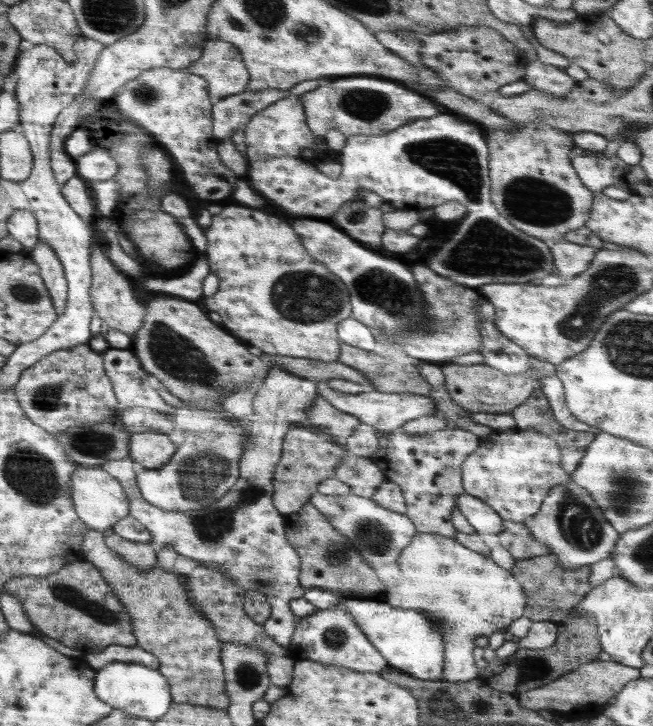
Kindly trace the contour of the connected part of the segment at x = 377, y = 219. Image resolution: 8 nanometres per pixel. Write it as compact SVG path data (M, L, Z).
M356 198L348 202L346 206L342 204L336 214L332 216L344 232L356 240L360 240L364 246L370 246L372 250L384 250L382 248L382 234L385 226L382 217L384 212L376 207L364 204L362 199Z

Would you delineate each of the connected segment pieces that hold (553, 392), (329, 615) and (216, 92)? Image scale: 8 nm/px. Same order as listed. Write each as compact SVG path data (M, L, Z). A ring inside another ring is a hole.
M556 375L541 379L541 384L543 385L541 391L547 397L553 416L559 425L577 432L592 432L595 436L599 434L598 428L576 419L570 413L565 402L561 381L556 378Z
M317 608L314 614L300 617L287 650L292 660L310 660L324 666L342 666L354 672L380 674L380 670L388 668L386 659L374 649L366 635L356 626L352 616L342 608Z
M218 38L207 41L202 56L187 70L206 80L212 102L216 97L230 97L243 92L250 80L240 49Z

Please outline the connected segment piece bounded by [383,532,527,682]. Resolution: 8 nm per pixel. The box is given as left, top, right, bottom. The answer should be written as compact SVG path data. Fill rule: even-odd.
M418 532L398 556L398 566L400 566L402 577L400 577L400 581L396 581L396 585L386 588L388 598L383 599L397 609L422 609L436 623L440 623L438 627L442 629L445 645L443 670L446 673L441 680L468 682L479 678L479 670L476 668L472 655L476 648L474 637L506 630L512 622L523 616L524 609L527 608L524 588L514 578L511 570L504 570L504 567L498 566L490 558L490 555L478 554L478 552L462 546L454 538L442 536L442 534Z

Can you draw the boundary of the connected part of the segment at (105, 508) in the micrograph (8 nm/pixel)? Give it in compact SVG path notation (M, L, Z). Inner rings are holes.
M79 465L72 473L70 486L72 486L72 502L75 512L88 529L109 533L110 528L118 521L129 516L130 501L126 497L124 487L117 478L114 478L114 475L108 474L101 466Z

